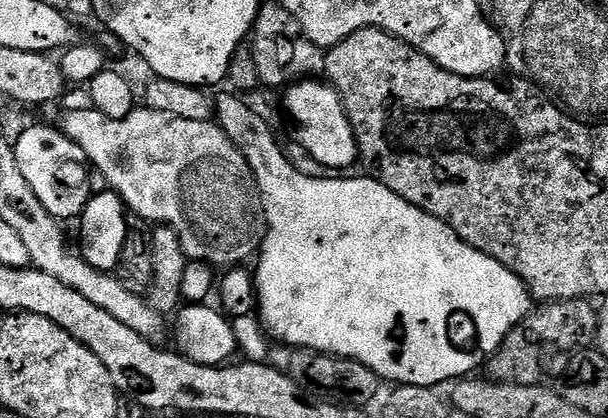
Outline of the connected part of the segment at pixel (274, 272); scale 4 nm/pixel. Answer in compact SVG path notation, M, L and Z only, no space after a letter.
M237 93L216 96L215 99L215 122L231 137L231 141L241 148L245 159L251 165L257 177L257 184L261 190L261 200L265 206L265 241L261 244L259 260L261 264L255 270L255 282L257 284L257 302L259 304L259 319L267 328L268 334L274 340L282 339L285 343L290 343L290 348L306 347L312 351L322 351L324 355L338 355L344 359L358 359L367 369L371 369L380 377L382 381L390 384L406 383L416 387L440 388L440 383L446 385L454 381L460 381L472 376L473 359L465 351L460 351L453 344L453 339L449 336L449 322L453 315L466 315L473 322L473 327L477 330L477 343L485 350L485 353L492 353L503 345L503 341L511 333L513 327L518 327L531 310L531 296L526 289L523 280L511 269L507 269L499 261L495 261L491 256L484 255L482 251L476 251L471 245L467 245L457 236L454 231L443 221L423 213L415 205L403 201L387 185L383 185L376 177L370 179L341 179L345 177L329 177L333 179L320 179L317 175L308 175L305 171L300 171L287 156L281 152L281 147L277 144L277 139L273 136L271 128L265 124L265 119L249 103L244 103L242 96Z

